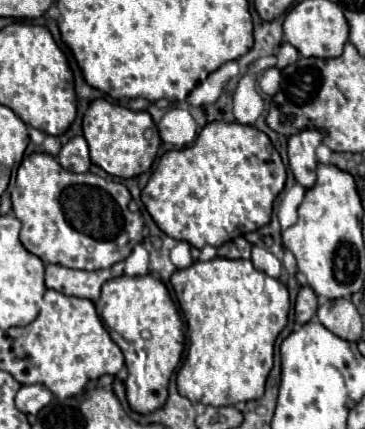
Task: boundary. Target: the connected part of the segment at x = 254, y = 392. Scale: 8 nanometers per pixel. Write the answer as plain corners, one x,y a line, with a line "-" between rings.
219,256
209,262
197,260
189,268
177,270
171,276
171,284
181,306
189,339
187,358
177,372
179,394
187,396
193,404
201,402
207,406
233,406
237,402
259,400
273,364
275,338
285,328
289,316
287,286
281,280
255,270
251,260
229,260

